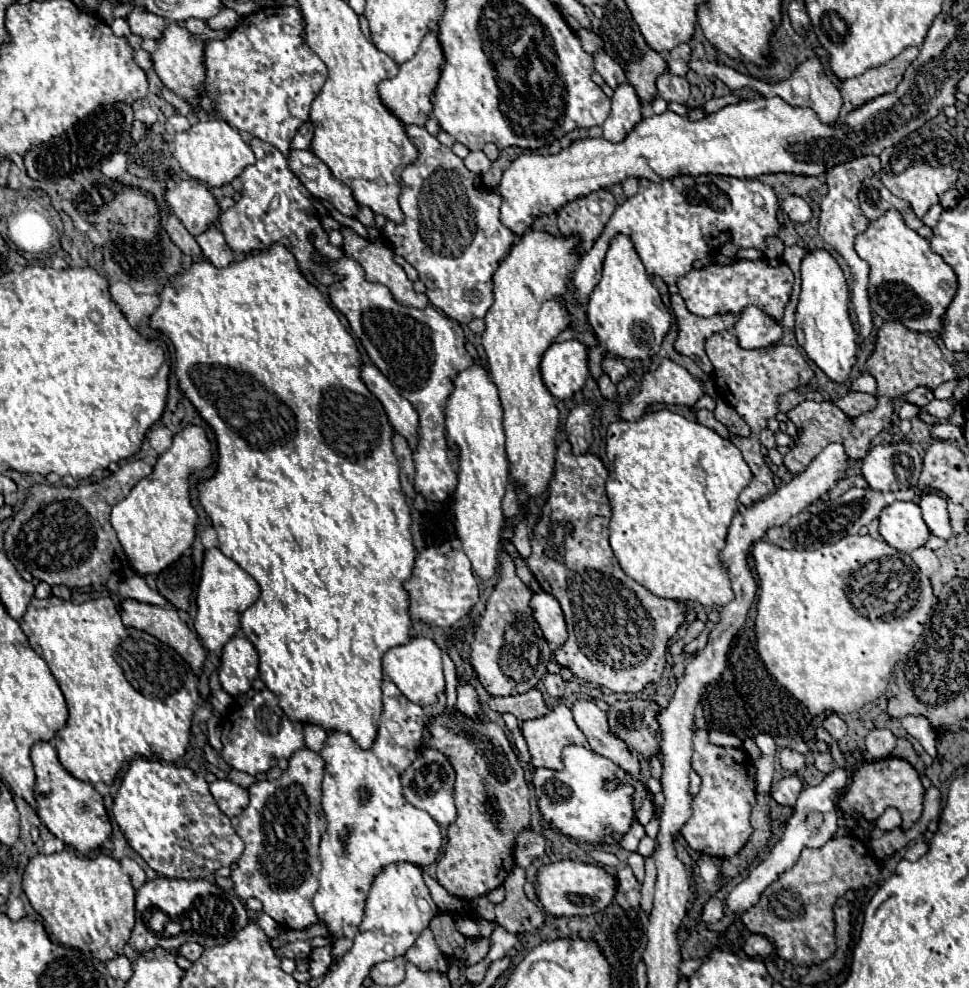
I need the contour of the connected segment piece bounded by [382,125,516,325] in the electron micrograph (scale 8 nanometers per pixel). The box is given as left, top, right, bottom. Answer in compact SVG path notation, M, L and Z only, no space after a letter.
M416 125L406 127L412 145L418 149L418 159L402 171L402 193L398 197L400 209L404 213L402 225L386 221L382 233L392 243L394 253L402 255L416 271L420 281L426 285L426 297L430 305L442 309L450 319L466 325L474 317L484 317L494 303L492 295L492 275L504 261L506 253L512 249L516 235L500 223L500 195L486 187L482 179L468 171L458 155L450 147L442 145L426 129Z

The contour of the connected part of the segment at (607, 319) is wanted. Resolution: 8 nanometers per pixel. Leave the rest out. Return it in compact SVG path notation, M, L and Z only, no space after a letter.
M618 233L606 251L602 265L602 279L588 301L588 323L608 353L622 359L646 359L658 353L664 335L670 327L670 313L666 311L660 293L652 285L646 269L632 245L632 241Z

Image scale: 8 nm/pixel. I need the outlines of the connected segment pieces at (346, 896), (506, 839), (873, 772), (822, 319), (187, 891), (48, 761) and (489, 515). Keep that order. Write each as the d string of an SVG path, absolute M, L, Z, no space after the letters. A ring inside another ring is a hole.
M388 677L382 681L382 701L384 709L378 723L378 735L370 749L362 749L348 733L330 731L320 751L326 763L322 811L328 827L320 839L322 871L312 907L318 921L328 929L334 961L340 961L352 949L352 939L364 917L366 895L378 871L396 861L428 867L436 861L442 845L438 823L426 811L406 803L400 783L400 773L418 755L426 715L422 707L408 701ZM342 833L350 835L346 843L340 841Z
M444 709L440 715L430 717L426 725L430 731L428 747L446 755L456 773L454 801L458 819L448 827L448 845L436 867L438 883L450 893L472 901L500 887L516 865L514 843L530 823L528 785L502 727L490 719L482 717L482 721L470 721L470 717L462 717L458 709ZM486 793L494 793L498 817L490 817L490 813L482 809L482 797L486 797Z
M886 757L878 761L858 763L858 769L854 771L850 785L838 799L838 809L844 815L860 813L866 821L876 821L888 807L894 807L902 815L900 829L908 831L922 815L922 799L924 799L924 787L920 783L916 769L906 759Z
M826 249L808 251L800 263L802 289L796 309L796 339L806 355L832 379L846 383L848 373L856 361L856 333L848 313L848 285L836 259Z
M156 877L146 881L136 891L136 925L132 929L130 945L138 951L162 947L178 951L180 945L196 941L204 947L228 943L248 923L248 911L234 891L222 891L218 885L204 879L168 879Z
M48 741L34 743L30 751L30 759L36 773L36 811L40 821L52 831L58 839L62 839L66 845L72 845L80 853L88 853L90 849L100 847L104 841L110 839L110 819L104 809L104 801L100 793L92 787L92 783L80 781L72 777L58 761L56 749Z
M472 363L452 379L452 393L446 399L446 439L458 449L458 489L452 497L452 517L456 535L472 561L480 579L490 579L498 567L502 533L502 495L508 485L508 459L504 451L502 405L490 371L482 363Z

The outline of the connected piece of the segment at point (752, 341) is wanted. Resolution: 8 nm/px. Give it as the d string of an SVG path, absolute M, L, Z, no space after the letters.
M746 307L742 313L738 313L738 321L732 331L742 349L762 349L774 345L782 337L784 329L760 309Z

